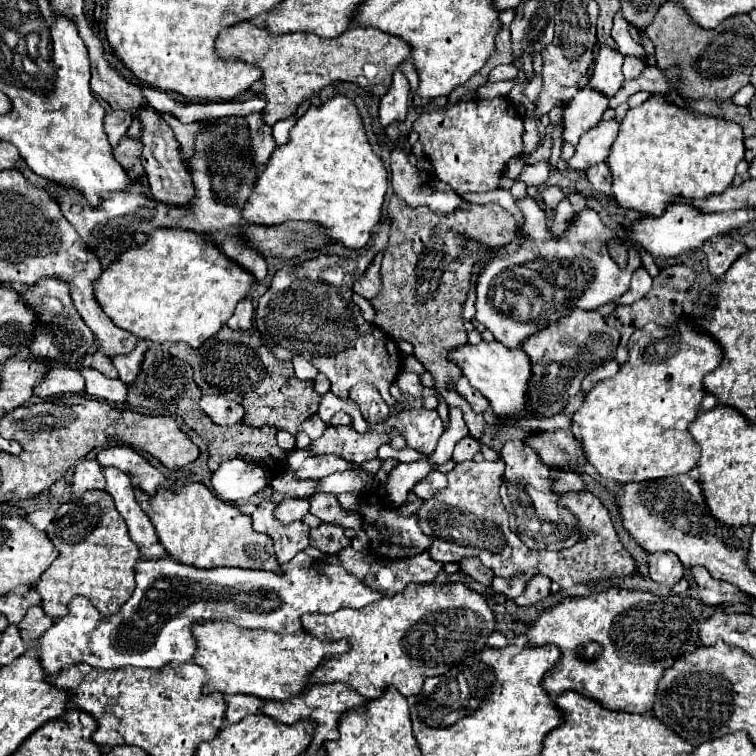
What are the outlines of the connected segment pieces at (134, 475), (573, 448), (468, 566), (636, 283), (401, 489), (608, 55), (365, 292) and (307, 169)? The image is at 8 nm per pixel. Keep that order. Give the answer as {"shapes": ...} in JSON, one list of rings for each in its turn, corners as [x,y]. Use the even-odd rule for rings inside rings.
{"shapes":[[[[129,446],[105,448],[97,454],[97,460],[101,466],[115,466],[123,470],[127,476],[131,476],[133,486],[139,486],[141,490],[149,494],[153,494],[159,486],[169,488],[165,476],[147,458],[143,458],[135,448],[129,448]]],[[[537,430],[535,436],[537,442],[529,442],[529,448],[533,448],[533,452],[537,452],[537,456],[541,456],[541,460],[549,466],[567,468],[571,462],[579,458],[585,460],[581,442],[577,442],[571,430]]],[[[475,558],[461,560],[459,566],[461,566],[461,572],[465,572],[467,576],[471,576],[473,580],[477,580],[477,582],[481,582],[481,584],[485,584],[485,586],[491,586],[493,572],[489,572],[489,568],[485,568],[479,560],[475,560]]],[[[639,268],[637,272],[633,272],[633,280],[631,280],[631,288],[619,298],[615,300],[617,304],[633,304],[635,300],[639,300],[641,296],[645,296],[645,292],[649,292],[653,284],[653,278],[649,276],[649,272],[645,268]]],[[[419,460],[419,462],[409,462],[409,464],[399,464],[395,470],[391,470],[383,496],[387,502],[391,502],[391,506],[397,506],[397,502],[405,502],[409,496],[409,490],[413,488],[413,484],[421,482],[433,468],[433,464],[429,464],[427,460]]],[[[603,46],[597,60],[595,60],[593,78],[589,80],[591,88],[605,94],[607,98],[611,98],[623,84],[623,74],[621,74],[623,60],[625,60],[623,54]]],[[[379,254],[379,256],[373,260],[373,264],[367,268],[365,276],[355,282],[355,286],[353,286],[353,288],[355,288],[355,294],[361,294],[361,296],[367,298],[367,300],[373,300],[373,298],[379,294],[379,290],[381,290],[381,286],[383,286],[379,268],[381,268],[381,254]]],[[[345,94],[329,98],[321,106],[309,106],[309,110],[297,120],[289,134],[289,142],[273,150],[263,174],[257,180],[253,196],[247,200],[243,218],[253,224],[279,226],[287,220],[319,222],[327,228],[333,242],[341,242],[347,248],[363,248],[375,226],[381,222],[381,208],[387,192],[387,168],[383,160],[373,152],[373,146],[365,134],[363,118],[355,100]]]]}

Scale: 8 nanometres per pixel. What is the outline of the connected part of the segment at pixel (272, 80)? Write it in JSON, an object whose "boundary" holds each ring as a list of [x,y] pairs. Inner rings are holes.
{"boundary":[[[249,20],[225,28],[217,38],[217,52],[221,58],[237,58],[251,62],[263,70],[265,100],[263,120],[273,126],[277,120],[293,116],[301,102],[317,96],[327,84],[349,80],[367,88],[373,96],[383,96],[393,82],[393,72],[409,58],[409,44],[399,36],[389,36],[379,28],[351,26],[343,36],[325,40],[307,32],[269,34],[267,28],[255,26]],[[363,74],[368,82],[361,82]]]}

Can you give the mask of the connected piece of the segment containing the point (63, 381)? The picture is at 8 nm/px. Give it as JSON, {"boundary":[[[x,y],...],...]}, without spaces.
{"boundary":[[[49,366],[41,382],[33,388],[33,394],[39,398],[55,394],[79,394],[85,390],[85,380],[77,370],[65,366]]]}

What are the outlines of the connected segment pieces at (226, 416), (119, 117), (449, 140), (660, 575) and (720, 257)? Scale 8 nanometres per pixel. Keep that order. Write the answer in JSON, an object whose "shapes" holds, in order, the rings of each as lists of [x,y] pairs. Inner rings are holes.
{"shapes":[[[[213,394],[201,396],[199,406],[219,426],[233,426],[233,424],[241,422],[243,414],[245,414],[241,404],[237,404],[233,400],[227,400],[223,396],[213,396]]],[[[125,110],[107,112],[107,116],[105,116],[105,132],[109,136],[111,146],[119,144],[121,136],[127,132],[129,124],[131,124],[131,112],[125,112]]],[[[505,96],[457,102],[443,112],[423,112],[413,122],[413,130],[425,146],[435,176],[459,194],[499,190],[507,160],[521,154],[523,120],[513,100]]],[[[671,552],[649,553],[649,578],[663,584],[673,586],[683,578],[683,564]]],[[[715,236],[713,240],[707,240],[703,244],[703,252],[707,256],[707,268],[713,276],[721,278],[729,266],[747,252],[745,244],[737,242],[733,236]]]]}

